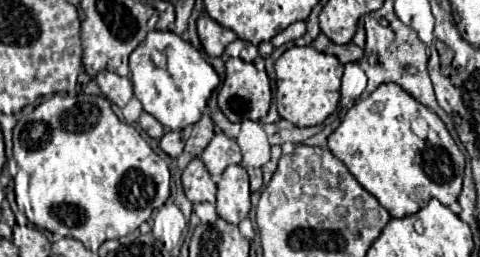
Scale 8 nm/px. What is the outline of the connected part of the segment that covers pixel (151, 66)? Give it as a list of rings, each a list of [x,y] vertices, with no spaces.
[[[152,30],[146,40],[130,54],[130,78],[134,84],[134,96],[142,102],[144,110],[152,114],[164,128],[168,130],[184,130],[186,126],[192,126],[200,120],[206,102],[220,85],[220,78],[214,68],[210,66],[201,52],[190,42],[184,42],[178,34],[170,30]]]

